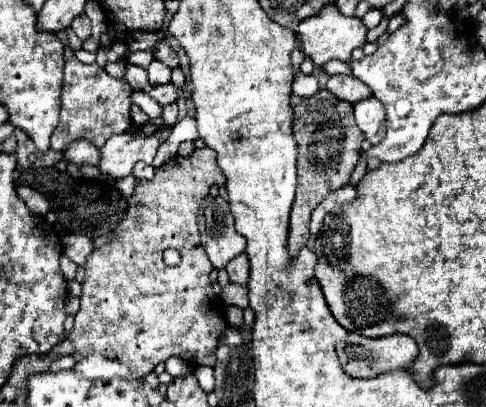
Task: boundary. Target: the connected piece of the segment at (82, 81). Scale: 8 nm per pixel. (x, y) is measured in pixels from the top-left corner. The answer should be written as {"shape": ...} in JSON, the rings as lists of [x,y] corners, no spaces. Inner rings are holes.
{"shape":[[[71,59],[65,65],[65,79],[63,79],[63,91],[61,91],[61,123],[55,127],[51,135],[51,149],[63,151],[69,143],[77,139],[85,139],[97,149],[105,145],[105,141],[115,133],[125,133],[131,127],[129,117],[129,95],[131,87],[127,81],[119,81],[111,77],[105,69],[101,69],[97,63],[85,65],[77,59]]]}

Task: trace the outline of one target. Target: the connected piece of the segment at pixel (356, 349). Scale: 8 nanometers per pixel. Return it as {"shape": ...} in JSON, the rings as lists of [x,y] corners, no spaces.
{"shape":[[[351,333],[351,337],[347,337],[347,341],[341,341],[337,345],[337,357],[339,357],[343,369],[351,377],[359,377],[359,379],[375,379],[375,377],[381,377],[383,373],[389,373],[395,369],[407,369],[413,365],[417,355],[419,355],[417,341],[409,335],[389,335],[389,337],[381,337],[381,339],[369,339],[369,337]]]}

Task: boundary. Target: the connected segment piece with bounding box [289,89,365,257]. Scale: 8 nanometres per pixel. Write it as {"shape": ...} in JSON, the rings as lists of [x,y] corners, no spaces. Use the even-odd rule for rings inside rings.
{"shape":[[[319,89],[311,97],[291,95],[293,105],[293,133],[299,143],[297,157],[297,195],[291,209],[291,227],[289,227],[289,253],[297,257],[299,249],[309,241],[309,219],[313,209],[333,191],[341,189],[359,159],[363,133],[355,125],[353,105],[339,101],[335,95]]]}

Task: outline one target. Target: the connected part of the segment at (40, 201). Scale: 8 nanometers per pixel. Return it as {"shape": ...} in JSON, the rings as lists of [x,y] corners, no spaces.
{"shape":[[[17,185],[17,195],[19,195],[19,199],[23,199],[27,203],[27,207],[31,209],[31,213],[45,215],[49,211],[47,199],[41,193],[37,193],[35,189],[31,189],[27,185]]]}

